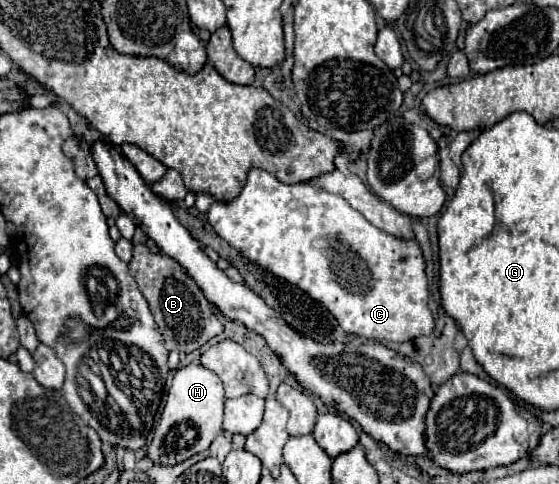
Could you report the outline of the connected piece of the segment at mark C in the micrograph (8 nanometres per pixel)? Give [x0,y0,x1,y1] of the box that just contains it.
[207,169,433,343]

